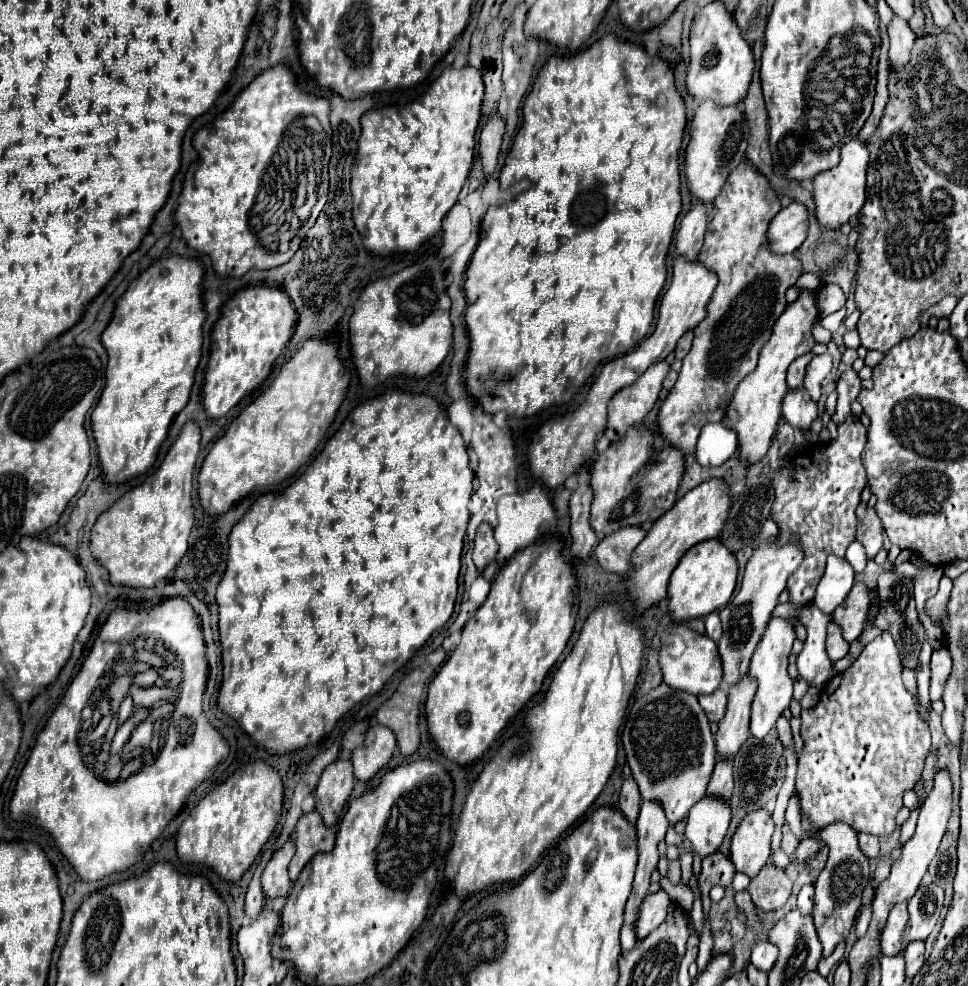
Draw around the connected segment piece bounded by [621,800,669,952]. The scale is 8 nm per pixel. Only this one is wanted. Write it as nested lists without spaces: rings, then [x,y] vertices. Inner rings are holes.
[[[643,802],[641,804],[641,814],[639,814],[639,820],[637,820],[637,850],[639,850],[639,862],[637,862],[637,872],[635,872],[635,880],[633,880],[633,890],[629,894],[629,900],[627,900],[627,908],[625,908],[625,924],[623,924],[623,930],[621,930],[621,948],[623,952],[635,948],[635,916],[637,916],[637,910],[639,910],[639,904],[643,902],[643,896],[647,896],[647,888],[649,888],[649,878],[651,878],[651,872],[657,868],[657,862],[659,862],[659,852],[657,852],[657,844],[665,838],[665,832],[669,828],[669,822],[667,822],[667,816],[661,808],[659,802]]]

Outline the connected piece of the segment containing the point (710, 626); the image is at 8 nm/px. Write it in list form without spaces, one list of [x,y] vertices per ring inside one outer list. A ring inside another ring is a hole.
[[[711,612],[709,616],[705,616],[705,628],[707,628],[707,636],[711,636],[711,640],[719,640],[721,636],[721,620],[719,620],[719,612]]]

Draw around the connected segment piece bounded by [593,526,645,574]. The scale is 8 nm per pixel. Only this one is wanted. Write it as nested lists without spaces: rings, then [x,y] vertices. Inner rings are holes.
[[[621,528],[619,532],[613,532],[611,536],[605,536],[601,544],[593,550],[597,562],[603,570],[625,574],[629,570],[629,558],[631,552],[637,548],[637,544],[643,540],[645,530],[643,528]]]

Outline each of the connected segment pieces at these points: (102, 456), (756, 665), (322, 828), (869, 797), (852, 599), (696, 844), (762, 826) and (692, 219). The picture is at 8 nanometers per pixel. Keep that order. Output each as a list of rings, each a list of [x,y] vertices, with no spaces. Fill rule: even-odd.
[[[169,256],[153,262],[117,302],[113,320],[101,334],[107,350],[107,386],[91,414],[93,438],[97,442],[99,466],[105,484],[123,484],[131,478],[145,474],[157,458],[159,446],[167,438],[169,424],[185,408],[193,386],[195,368],[201,358],[203,346],[203,302],[201,302],[203,268],[197,260]]]
[[[771,618],[761,642],[755,648],[755,654],[753,654],[753,660],[749,666],[749,676],[751,676],[751,680],[757,682],[757,694],[751,704],[749,732],[757,740],[763,740],[769,734],[769,730],[777,722],[779,714],[783,714],[783,710],[789,708],[789,702],[793,698],[793,680],[787,674],[793,640],[795,640],[795,632],[785,618]]]
[[[319,812],[303,814],[295,828],[295,846],[297,852],[289,864],[289,878],[295,880],[305,864],[319,852],[331,852],[335,844],[335,830],[327,828]]]
[[[881,632],[865,646],[859,658],[845,672],[837,674],[815,708],[801,712],[801,736],[805,740],[803,756],[797,768],[797,792],[801,794],[801,812],[815,828],[835,822],[849,824],[855,832],[887,836],[895,830],[895,814],[903,808],[903,794],[913,790],[921,778],[925,756],[931,746],[929,726],[919,718],[913,694],[901,680],[897,646],[889,632]]]
[[[855,582],[843,604],[839,604],[839,608],[835,608],[835,612],[831,614],[835,624],[841,628],[843,640],[847,640],[849,644],[857,640],[859,634],[863,632],[867,610],[869,610],[869,590],[863,582]]]
[[[703,798],[695,804],[695,808],[691,808],[685,836],[699,858],[705,858],[719,848],[723,836],[727,834],[729,822],[731,808],[729,804],[719,804],[719,800]]]
[[[767,810],[749,812],[737,826],[731,840],[731,862],[737,872],[757,876],[771,854],[771,836],[775,824]]]
[[[693,200],[689,214],[681,220],[681,226],[679,226],[679,232],[677,232],[677,242],[675,242],[677,256],[691,260],[691,262],[697,260],[697,254],[703,246],[707,220],[709,220],[707,206]]]

